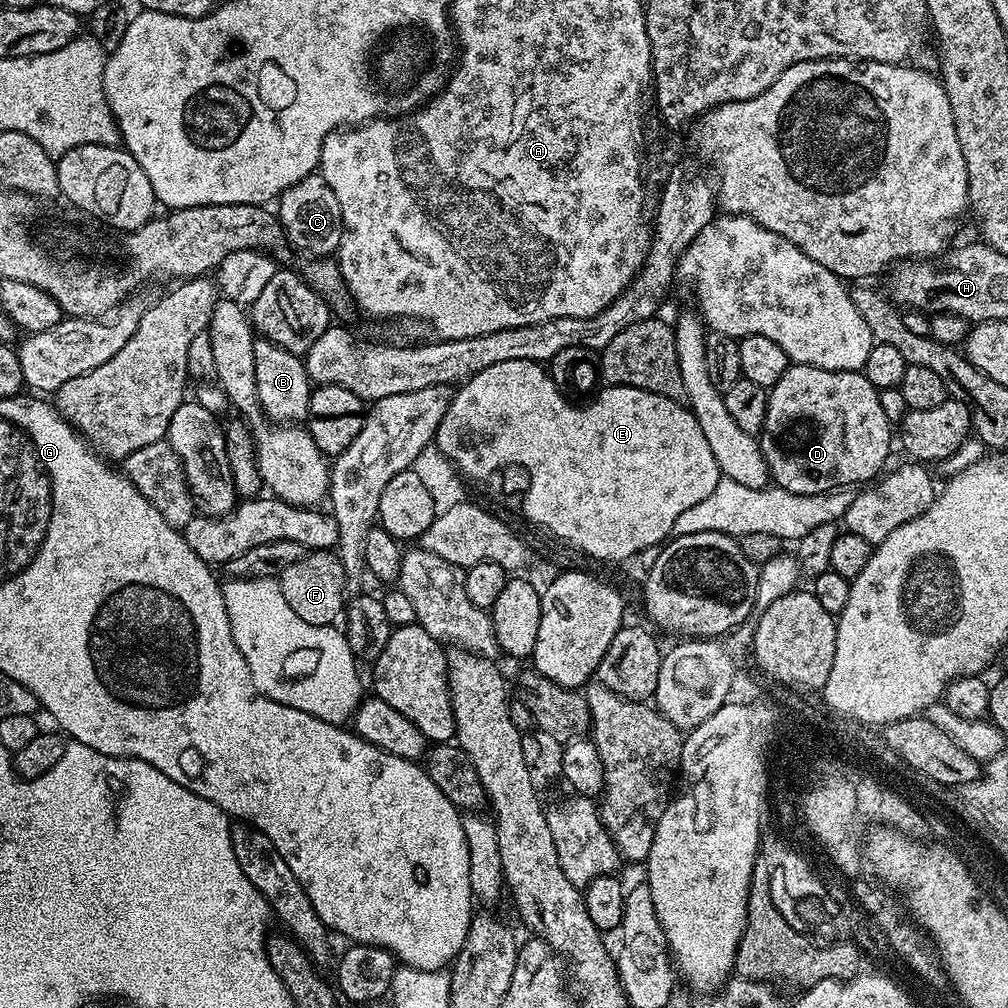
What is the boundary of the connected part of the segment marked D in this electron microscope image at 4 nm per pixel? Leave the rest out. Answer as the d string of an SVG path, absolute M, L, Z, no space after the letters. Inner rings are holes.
M789 363L786 374L778 378L773 388L768 389L768 406L766 408L766 422L764 431L759 433L759 444L762 454L765 456L766 466L771 483L777 488L784 488L794 494L822 494L831 488L846 488L849 486L864 486L875 481L885 471L884 463L888 460L888 451L894 448L894 425L888 421L882 410L882 402L877 388L865 378L863 371L858 372L835 372L819 368L813 364Z

